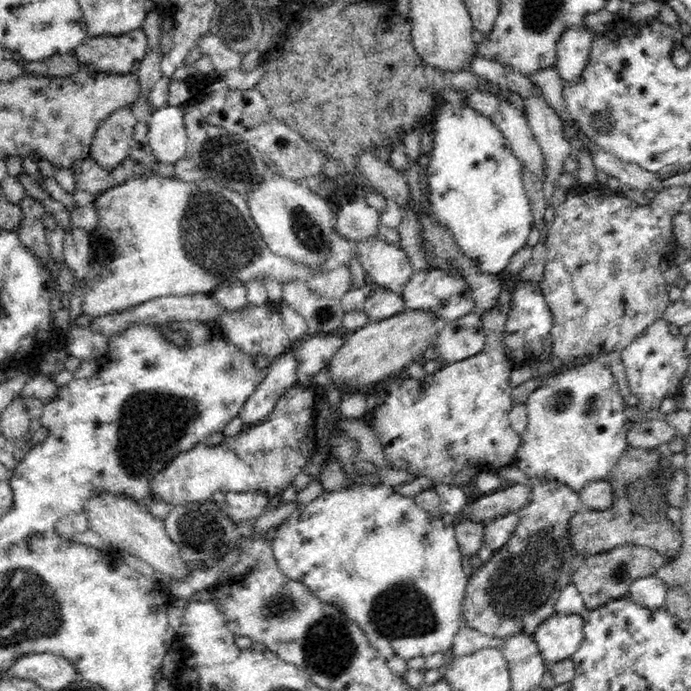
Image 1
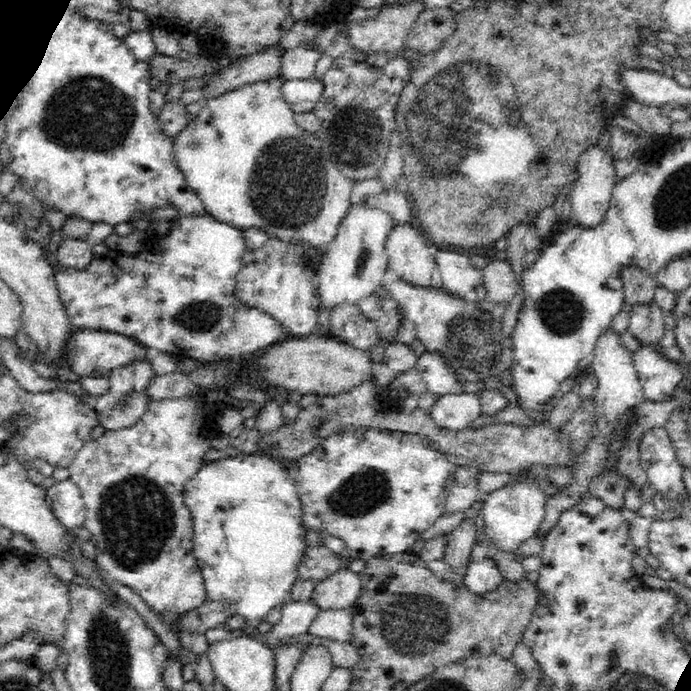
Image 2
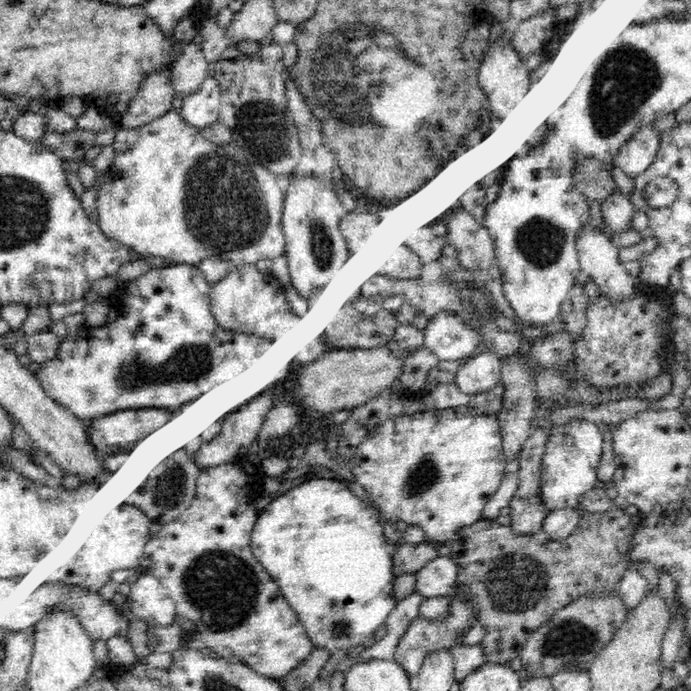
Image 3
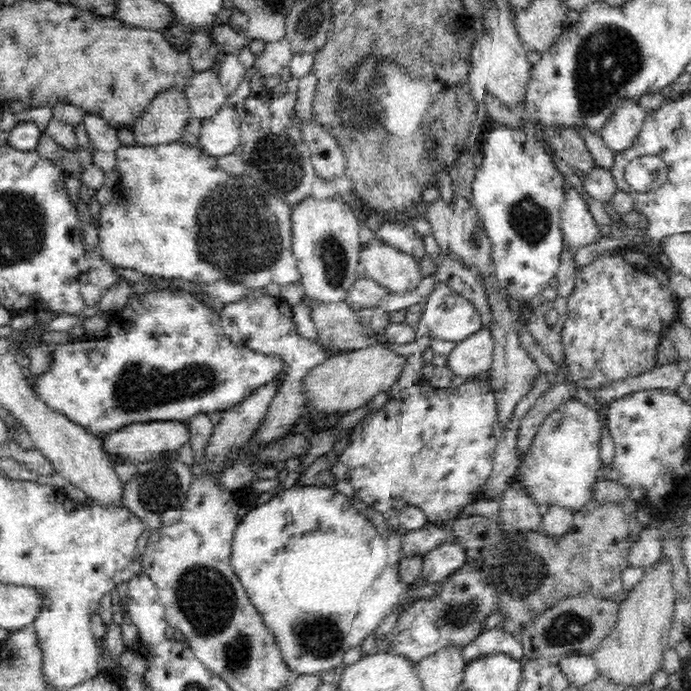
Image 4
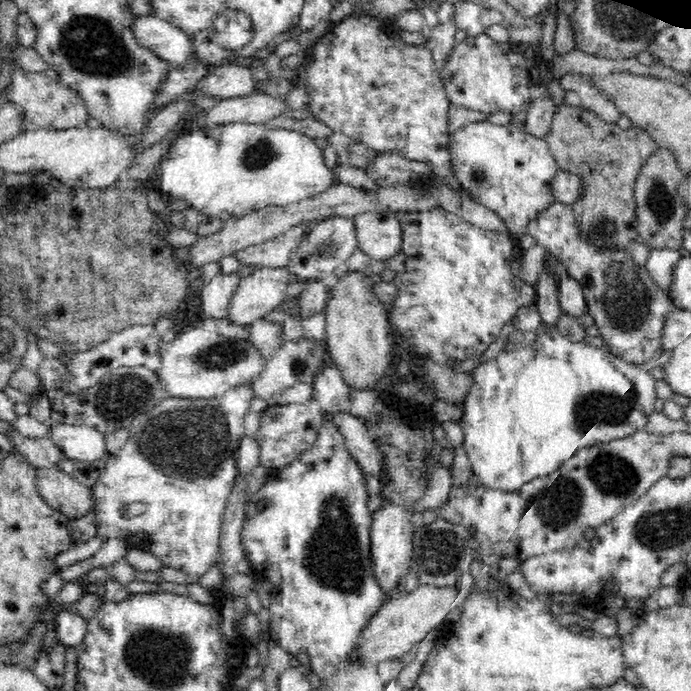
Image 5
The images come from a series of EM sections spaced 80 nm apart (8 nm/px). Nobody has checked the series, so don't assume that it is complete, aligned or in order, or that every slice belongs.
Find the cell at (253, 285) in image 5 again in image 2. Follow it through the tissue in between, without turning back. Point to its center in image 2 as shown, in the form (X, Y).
(413, 260)

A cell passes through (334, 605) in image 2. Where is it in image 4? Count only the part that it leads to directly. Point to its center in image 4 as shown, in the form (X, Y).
(441, 563)

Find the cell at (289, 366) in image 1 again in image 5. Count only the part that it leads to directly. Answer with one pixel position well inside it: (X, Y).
(365, 448)

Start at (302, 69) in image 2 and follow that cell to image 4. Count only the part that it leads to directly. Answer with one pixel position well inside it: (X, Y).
(205, 95)

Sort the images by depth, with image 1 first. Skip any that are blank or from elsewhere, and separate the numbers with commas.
1, 5, 4, 3, 2

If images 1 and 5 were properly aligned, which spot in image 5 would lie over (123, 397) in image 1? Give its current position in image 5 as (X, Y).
(298, 574)

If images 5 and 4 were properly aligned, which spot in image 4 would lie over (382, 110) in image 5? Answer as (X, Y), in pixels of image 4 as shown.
(594, 331)

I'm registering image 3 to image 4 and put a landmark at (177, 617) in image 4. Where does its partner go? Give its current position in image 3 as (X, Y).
(191, 606)

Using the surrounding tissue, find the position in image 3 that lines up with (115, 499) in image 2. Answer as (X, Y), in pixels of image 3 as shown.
(193, 579)

